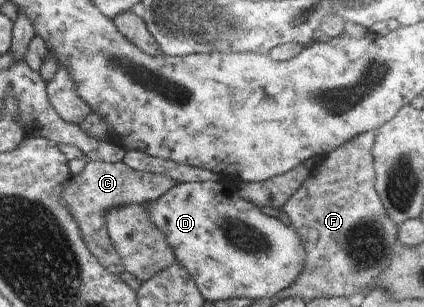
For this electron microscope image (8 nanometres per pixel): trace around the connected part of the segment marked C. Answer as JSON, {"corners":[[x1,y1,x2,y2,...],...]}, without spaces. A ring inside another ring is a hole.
{"corners":[[123,161,116,163,87,162,79,175,69,175,62,184,62,201,68,206,79,225,81,238,89,252,95,256,109,272,119,275,125,272,125,267,111,242,104,221,104,214,112,208,130,204,150,203,163,196,175,182,163,175,146,173,129,168]]}

